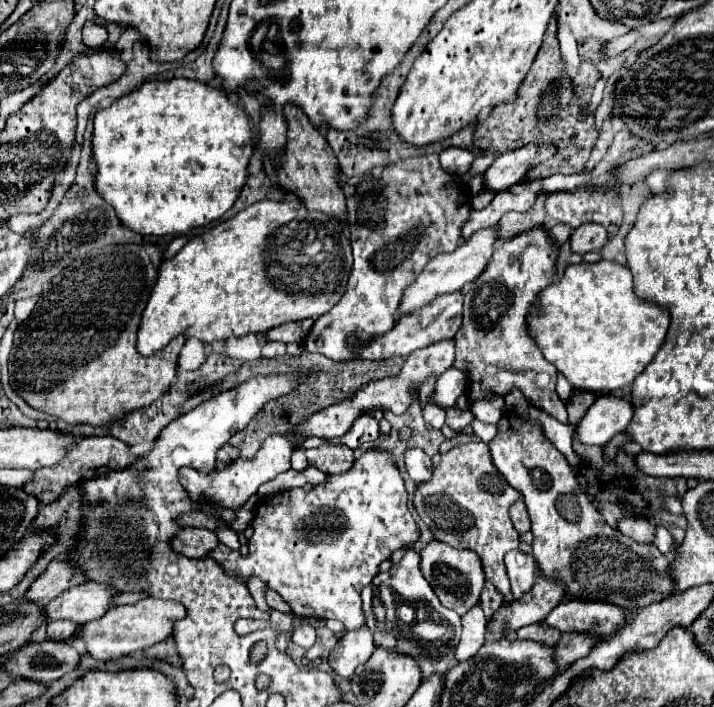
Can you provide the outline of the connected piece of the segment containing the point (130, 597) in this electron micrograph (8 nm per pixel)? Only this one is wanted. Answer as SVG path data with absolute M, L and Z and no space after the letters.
M143 592L138 593L120 593L115 596L115 598L111 598L111 606L119 606L125 604L135 604L139 600L148 597L147 594L143 594Z

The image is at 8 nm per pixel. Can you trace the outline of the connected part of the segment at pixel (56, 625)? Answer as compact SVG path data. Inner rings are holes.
M55 620L55 622L49 622L47 624L47 638L51 640L65 640L65 638L71 638L73 632L75 632L75 624L73 622L67 622L67 620Z

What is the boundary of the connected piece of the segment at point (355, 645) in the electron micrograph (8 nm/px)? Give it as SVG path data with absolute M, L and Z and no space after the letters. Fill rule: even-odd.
M361 626L359 630L353 630L353 632L343 632L343 636L339 638L335 650L329 654L329 664L331 664L331 670L343 678L351 678L355 668L365 664L371 654L375 650L375 644L373 644L373 638L371 638L371 632Z

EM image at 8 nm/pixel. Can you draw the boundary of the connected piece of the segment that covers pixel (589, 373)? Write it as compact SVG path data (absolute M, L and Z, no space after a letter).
M601 260L597 264L571 264L559 282L539 294L539 304L527 316L527 330L545 360L551 362L573 388L607 394L631 384L653 360L667 334L667 316L639 302L633 292L631 270Z

